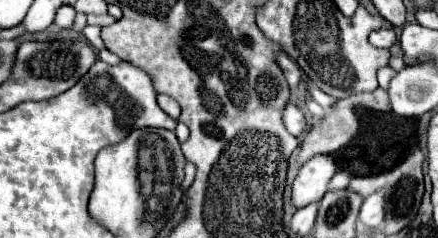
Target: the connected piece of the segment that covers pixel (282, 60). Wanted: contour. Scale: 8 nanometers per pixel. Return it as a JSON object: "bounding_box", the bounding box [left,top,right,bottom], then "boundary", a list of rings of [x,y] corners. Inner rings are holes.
{"bounding_box":[277,51,303,89],"boundary":[[[281,51],[277,53],[277,65],[283,69],[283,75],[287,77],[289,87],[295,89],[295,87],[299,85],[301,77],[303,77],[303,71],[299,69],[299,65],[297,65],[293,59],[289,59],[285,53],[281,53]]]}

